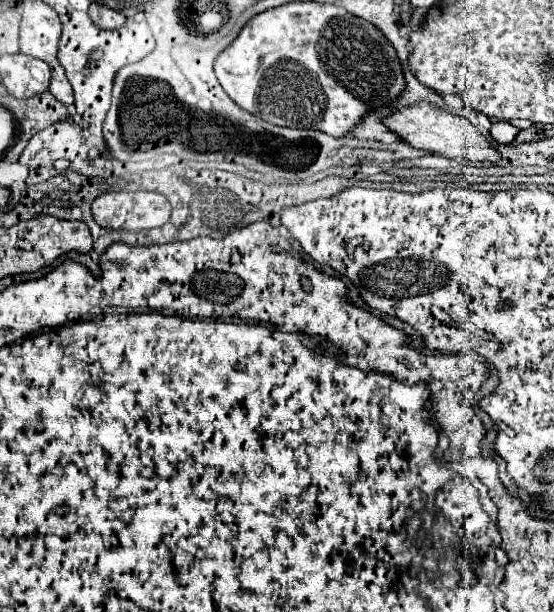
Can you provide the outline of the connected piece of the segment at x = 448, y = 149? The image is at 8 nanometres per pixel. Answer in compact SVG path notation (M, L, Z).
M419 103L411 109L401 109L391 117L387 117L385 125L409 145L421 151L443 155L447 159L469 159L469 161L489 161L489 163L497 163L501 159L501 153L493 147L493 143L487 137L483 137L465 117L447 113L437 105Z

